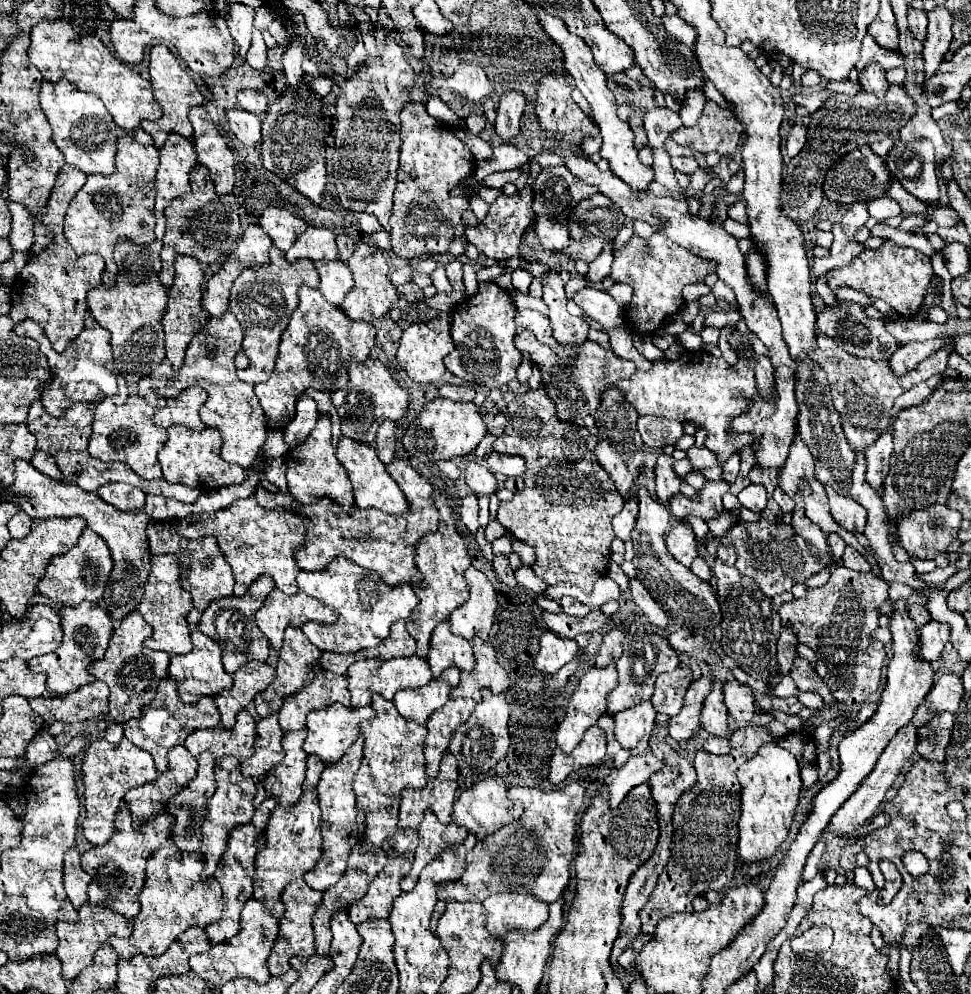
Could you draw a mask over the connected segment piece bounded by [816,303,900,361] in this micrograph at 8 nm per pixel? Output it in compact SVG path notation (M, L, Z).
M840 303L838 307L826 307L818 315L816 323L818 323L820 331L834 337L834 341L838 341L838 345L842 345L842 349L846 349L848 353L852 353L856 357L870 357L876 361L888 359L900 347L900 343L886 331L884 321L868 319L864 315L864 307L858 303Z

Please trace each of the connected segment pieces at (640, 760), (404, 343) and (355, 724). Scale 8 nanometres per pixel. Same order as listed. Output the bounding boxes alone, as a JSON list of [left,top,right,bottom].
[[608,755,662,809],[396,313,454,383],[304,705,374,765]]

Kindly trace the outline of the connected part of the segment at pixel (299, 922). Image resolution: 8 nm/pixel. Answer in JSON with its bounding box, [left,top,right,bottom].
[268,879,322,977]

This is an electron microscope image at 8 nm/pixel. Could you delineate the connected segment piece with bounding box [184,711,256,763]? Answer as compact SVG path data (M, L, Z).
M242 711L236 717L234 729L226 731L226 729L218 727L218 729L194 731L184 741L184 747L192 755L200 755L202 751L210 751L214 757L234 755L242 763L254 753L254 739L256 739L256 723L248 715L248 711Z

